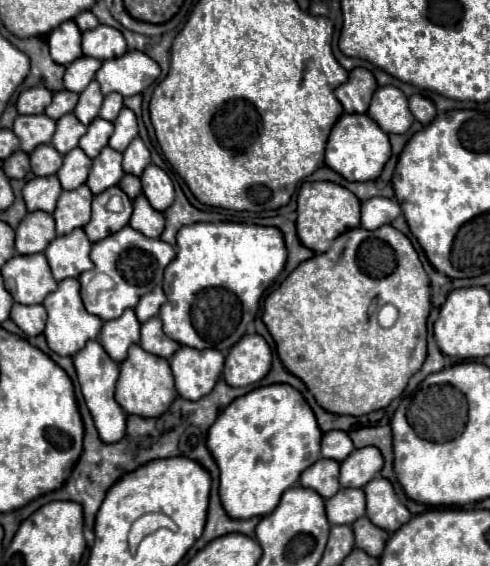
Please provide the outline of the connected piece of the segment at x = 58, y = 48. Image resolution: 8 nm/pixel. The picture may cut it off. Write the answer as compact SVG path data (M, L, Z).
M67 20L61 26L57 26L47 36L47 42L51 48L51 58L65 66L83 54L81 52L81 30L75 26L73 20Z

